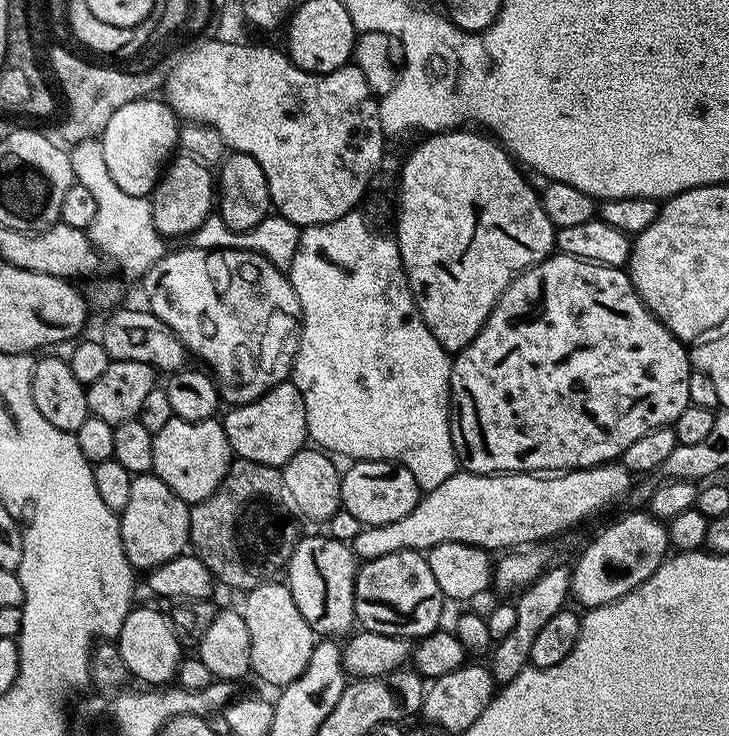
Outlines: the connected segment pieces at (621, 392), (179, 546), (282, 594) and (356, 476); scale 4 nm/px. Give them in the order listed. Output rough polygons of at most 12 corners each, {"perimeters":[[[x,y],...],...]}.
{"perimeters":[[[553,254],[455,353],[459,467],[559,474],[675,425],[685,341]],[[155,474],[133,475],[119,513],[133,569],[189,547],[190,505]],[[287,583],[243,597],[250,672],[285,688],[310,662],[316,631]],[[389,460],[343,469],[340,503],[361,525],[398,522],[422,495]]]}

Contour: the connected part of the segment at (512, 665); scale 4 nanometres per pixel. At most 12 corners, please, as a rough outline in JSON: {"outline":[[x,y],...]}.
{"outline":[[549,566],[515,597],[518,619],[486,660],[503,686],[529,667],[538,633],[565,611],[571,571]]}

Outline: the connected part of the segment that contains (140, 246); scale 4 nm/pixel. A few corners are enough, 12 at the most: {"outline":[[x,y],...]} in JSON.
{"outline":[[99,139],[71,145],[75,183],[98,205],[86,229],[101,256],[142,278],[166,254],[149,205],[116,224],[118,190]]}

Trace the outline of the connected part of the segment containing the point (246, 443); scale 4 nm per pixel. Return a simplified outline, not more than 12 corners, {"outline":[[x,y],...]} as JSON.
{"outline":[[298,386],[222,416],[241,460],[280,468],[308,440]]}

